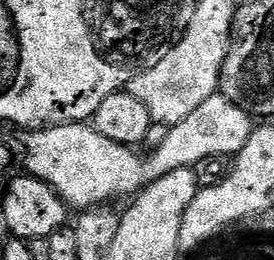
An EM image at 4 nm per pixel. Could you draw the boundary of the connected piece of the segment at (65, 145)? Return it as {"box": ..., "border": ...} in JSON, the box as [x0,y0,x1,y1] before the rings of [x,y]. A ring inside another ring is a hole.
{"box":[24,96,255,211],"border":[[[214,96],[203,100],[187,120],[172,127],[167,140],[159,148],[138,152],[131,146],[120,146],[107,136],[99,136],[92,125],[69,122],[66,126],[47,126],[34,129],[25,138],[29,151],[25,154],[24,169],[33,177],[43,180],[74,211],[104,207],[112,198],[132,195],[149,186],[159,176],[175,172],[179,168],[192,168],[207,156],[236,156],[249,137],[253,135],[255,122],[231,100]]]}

